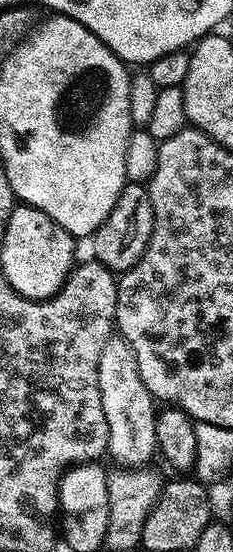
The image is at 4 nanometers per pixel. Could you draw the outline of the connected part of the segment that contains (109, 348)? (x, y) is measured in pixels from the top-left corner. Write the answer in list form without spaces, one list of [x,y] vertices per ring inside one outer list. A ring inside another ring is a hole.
[[[112,334],[108,342],[104,342],[104,350],[100,353],[100,366],[98,367],[100,378],[100,402],[104,406],[104,418],[108,418],[108,456],[114,459],[115,465],[126,470],[138,470],[150,459],[155,459],[158,443],[156,442],[156,401],[154,395],[144,386],[140,378],[140,370],[136,362],[136,354],[130,349],[129,344],[117,334]]]

